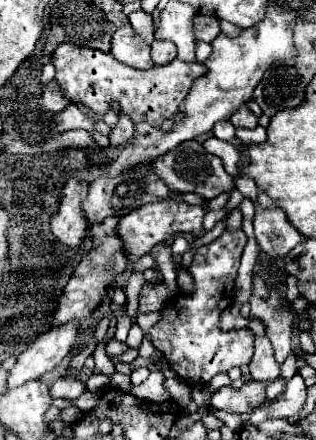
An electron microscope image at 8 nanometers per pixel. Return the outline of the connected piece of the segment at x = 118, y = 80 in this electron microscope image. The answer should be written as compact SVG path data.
M61 44L51 54L51 64L55 66L55 82L59 92L69 100L79 100L93 108L97 114L107 114L111 104L119 106L119 112L129 116L133 122L147 122L149 126L161 126L167 118L179 112L185 94L189 94L191 84L199 74L205 74L201 62L181 62L173 60L163 66L151 66L147 70L131 68L119 62L111 52L101 52L75 44Z

